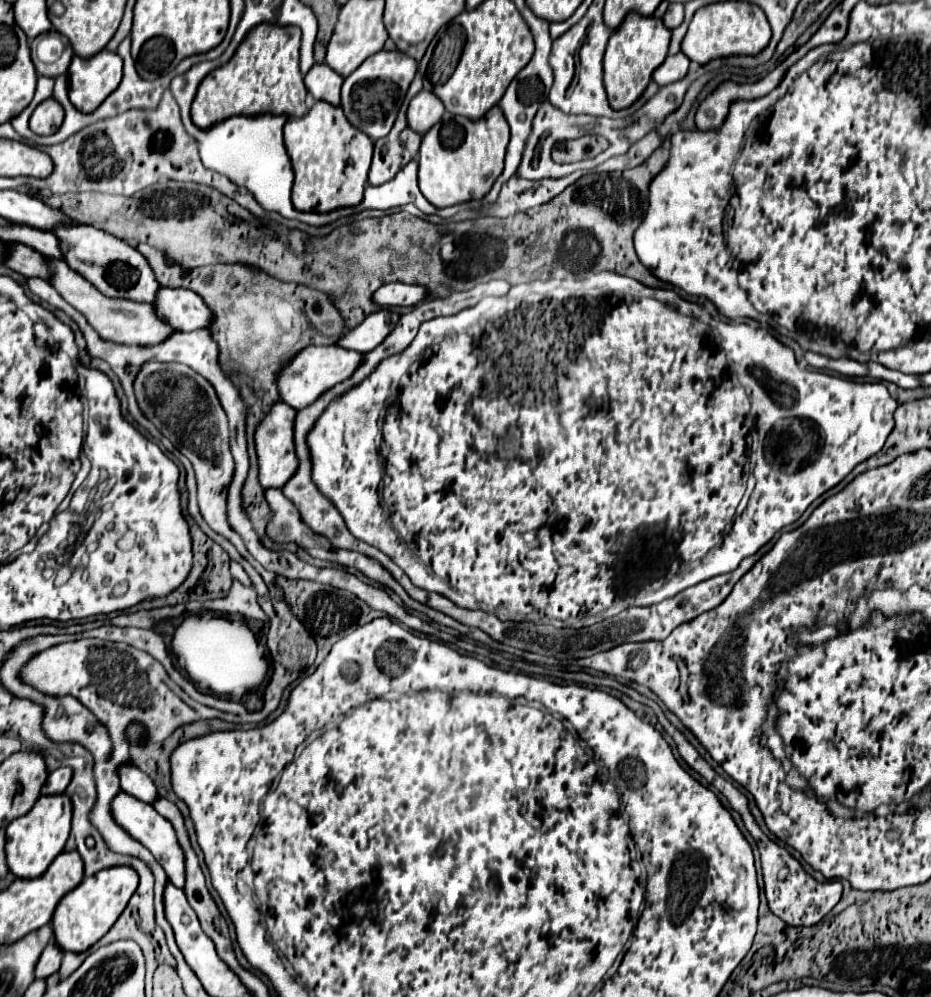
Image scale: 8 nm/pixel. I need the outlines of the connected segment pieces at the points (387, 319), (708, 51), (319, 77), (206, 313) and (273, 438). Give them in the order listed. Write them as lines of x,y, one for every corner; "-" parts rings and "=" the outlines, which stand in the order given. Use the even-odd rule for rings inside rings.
379,309
371,313
359,327
349,329
349,333
345,333
345,337
341,337
337,345
367,353
369,349
375,349
375,345
379,347
385,341
385,335
389,335
389,331
397,327
397,323
399,323
397,313
389,309
=
717,1
697,9
689,23
681,51
695,63
703,65
715,57
727,55
757,55
771,39
771,29
765,13
747,1
=
325,63
323,65
313,65
311,71
305,75
307,91
313,93
315,99
327,101
331,105
339,105
343,81
345,79
=
161,289
161,303
155,307
179,331
209,329
215,321
209,305
191,289
=
287,403
273,405
271,413
261,421
255,433
255,445
257,445
257,457
259,457
259,481
265,489
283,489
287,481
297,473
299,459
293,445
293,425
295,425
297,411
289,407

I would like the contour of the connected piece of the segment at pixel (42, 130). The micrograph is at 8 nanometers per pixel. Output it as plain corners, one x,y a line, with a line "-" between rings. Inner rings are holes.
49,97
37,105
37,109
31,115
29,125
31,125
33,133
37,133
37,135
53,135
61,127
63,115
65,115
65,111
63,111
61,103
57,99

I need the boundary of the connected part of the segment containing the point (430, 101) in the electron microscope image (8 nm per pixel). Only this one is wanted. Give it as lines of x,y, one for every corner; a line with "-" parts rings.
421,91
409,103
407,121
413,131
423,135
441,119
443,113
445,113
443,101
437,101
437,97
431,91

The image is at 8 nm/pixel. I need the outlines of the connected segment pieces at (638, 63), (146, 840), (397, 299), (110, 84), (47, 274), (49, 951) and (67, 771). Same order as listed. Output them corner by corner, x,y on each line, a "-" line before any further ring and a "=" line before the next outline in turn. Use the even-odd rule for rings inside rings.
629,13
625,21
611,33
605,53
605,89
613,109
625,109
641,97
653,71
665,61
671,31
657,17
=
119,793
113,801
113,817
115,821
125,827
125,831
129,831
129,835
137,841
141,841
153,855
155,859
163,865
163,869
169,875
169,881
173,881
173,885
177,889
185,889
185,853
177,841
177,833
173,829
173,825
161,817
153,805
145,805
143,801
137,801
135,797
129,797
127,793
=
387,283
375,293
375,303
381,307
401,305
401,307
413,307
421,303
429,295
429,289
425,285
407,285
407,283
=
101,53
81,59
73,57
69,67
69,99
81,113
93,113
121,83
123,61
117,53
=
13,243
13,257
9,257
5,265
25,277
39,277
43,281
53,277
53,267
47,263
47,259
27,245
=
51,941
45,947
45,953
43,953
41,961
37,963
37,979
47,979
49,975
57,973
59,967
61,967
63,955
65,955
65,951
61,951
61,947
57,947
55,941
=
59,767
55,771
49,773
49,781
45,783
43,795
55,795
55,793
63,793
67,789
67,785
73,779
73,769
71,767

